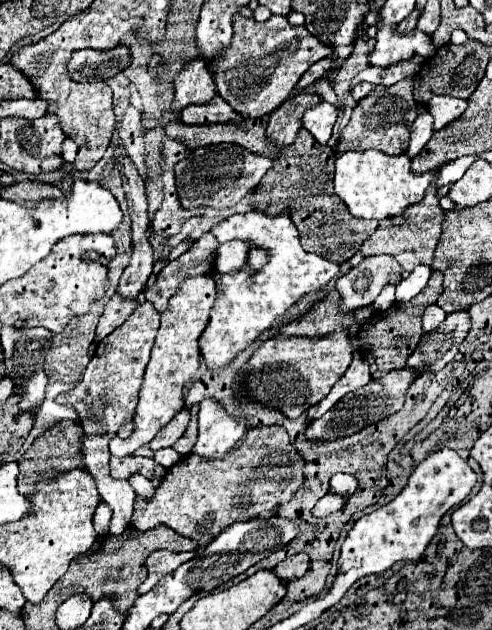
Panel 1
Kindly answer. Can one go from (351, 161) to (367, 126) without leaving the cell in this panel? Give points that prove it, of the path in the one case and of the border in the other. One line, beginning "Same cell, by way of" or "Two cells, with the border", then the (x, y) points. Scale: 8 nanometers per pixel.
Two cells, with the border (339, 155), (346, 153), (350, 150), (364, 152), (370, 149), (382, 151), (383, 153), (387, 153), (387, 155), (401, 155), (406, 153)

